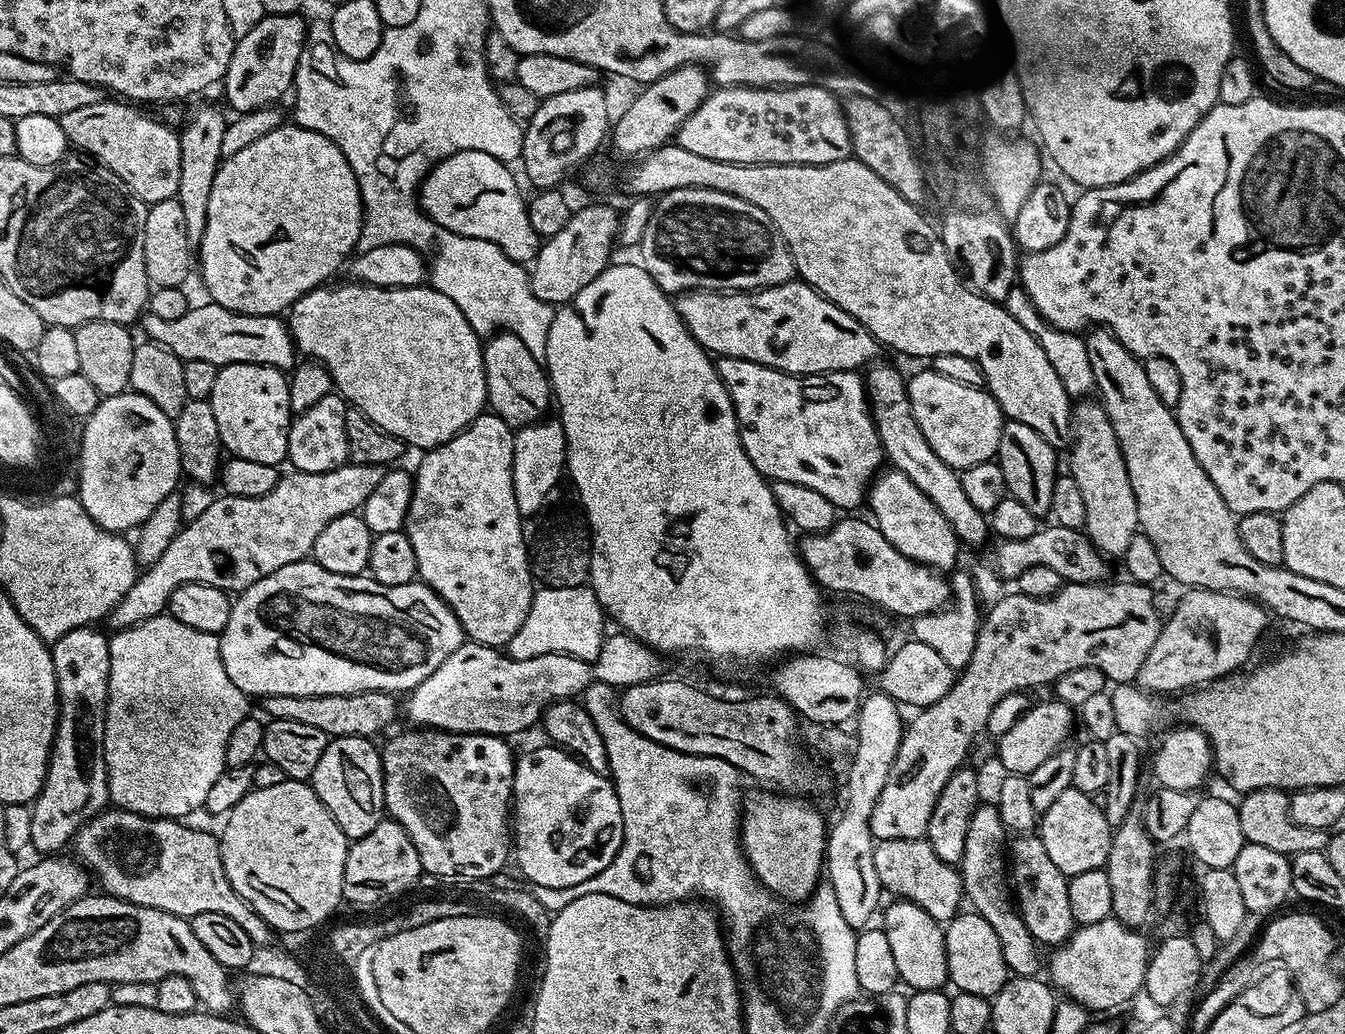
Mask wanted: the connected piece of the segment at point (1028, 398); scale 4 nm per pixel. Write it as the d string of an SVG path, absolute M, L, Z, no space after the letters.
M669 142L625 164L628 165L624 168L624 188L628 192L633 192L631 195L636 198L656 198L670 190L701 188L702 190L718 190L722 194L734 194L734 198L742 198L742 202L750 202L758 206L758 210L768 215L770 222L780 231L782 239L787 242L790 254L796 263L799 279L815 288L821 296L834 302L842 310L846 310L846 314L853 316L859 324L866 326L866 330L870 330L877 344L885 349L893 348L896 352L905 352L908 356L931 358L942 354L962 354L962 358L970 358L982 370L987 391L992 393L993 398L998 402L1000 411L1008 420L1017 420L1022 422L1022 426L1030 426L1030 430L1038 430L1038 434L1042 434L1042 438L1046 438L1046 442L1050 442L1050 446L1054 449L1063 450L1071 445L1074 439L1072 423L1074 404L1068 391L1062 386L1058 374L1054 374L1054 366L1050 366L1050 358L1046 358L1046 350L1038 346L1030 330L1018 326L1018 322L1010 318L1003 303L987 300L985 296L972 291L952 265L952 259L948 256L948 247L940 241L939 231L933 225L931 228L920 217L921 209L917 205L906 202L906 198L902 198L894 189L886 186L886 182L882 182L882 178L878 178L878 174L874 174L874 170L870 170L870 166L866 166L861 160L849 158L829 164L735 164L734 162L714 162L714 158L701 158L698 154L690 150L682 150L682 146Z

